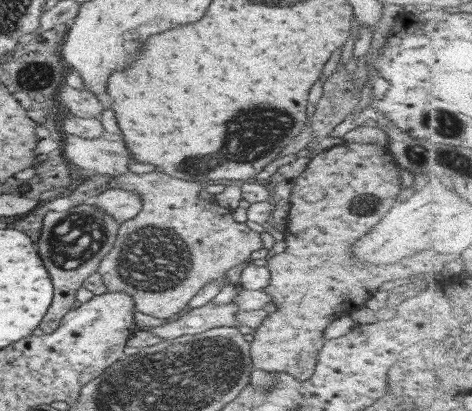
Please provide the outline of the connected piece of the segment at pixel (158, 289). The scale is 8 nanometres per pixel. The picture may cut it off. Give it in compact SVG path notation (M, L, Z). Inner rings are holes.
M127 171L125 174L120 174L119 176L113 176L113 180L116 183L116 187L135 191L140 194L141 208L140 211L133 217L118 224L118 231L116 234L116 239L114 245L107 251L107 254L103 255L103 258L98 264L98 273L106 286L106 290L109 292L126 292L134 302L134 308L147 316L153 316L153 318L166 319L173 314L177 314L186 308L189 299L199 290L203 288L205 284L209 284L212 280L220 282L222 286L229 285L229 281L225 277L225 271L229 270L232 266L246 261L249 258L249 254L253 250L262 248L261 240L259 239L259 231L255 231L251 228L247 228L245 223L237 223L231 219L231 211L227 207L221 207L217 203L213 202L211 198L205 196L203 191L204 186L200 182L196 181L186 181L175 178L171 174L169 175L144 175L135 176L135 174Z

